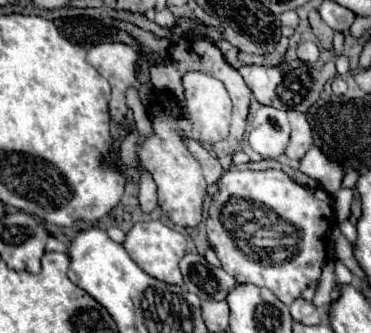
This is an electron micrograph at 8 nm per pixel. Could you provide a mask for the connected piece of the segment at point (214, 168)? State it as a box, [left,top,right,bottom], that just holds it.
[185,140,223,186]

